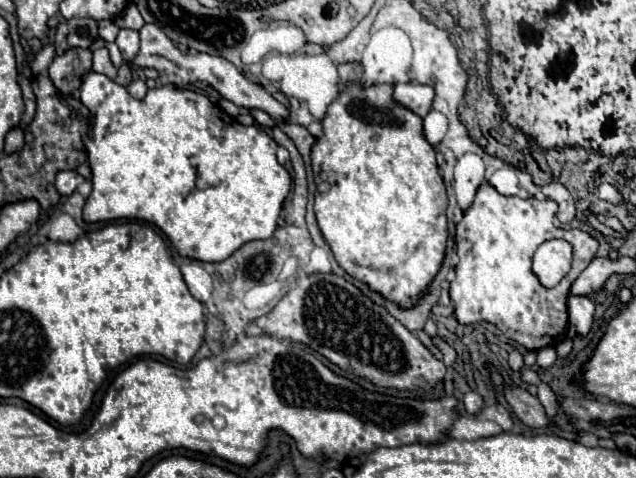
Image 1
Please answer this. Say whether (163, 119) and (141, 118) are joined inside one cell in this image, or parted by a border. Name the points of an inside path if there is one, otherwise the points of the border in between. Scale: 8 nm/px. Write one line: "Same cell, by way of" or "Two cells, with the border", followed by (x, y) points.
Same cell, by way of (164, 125)

